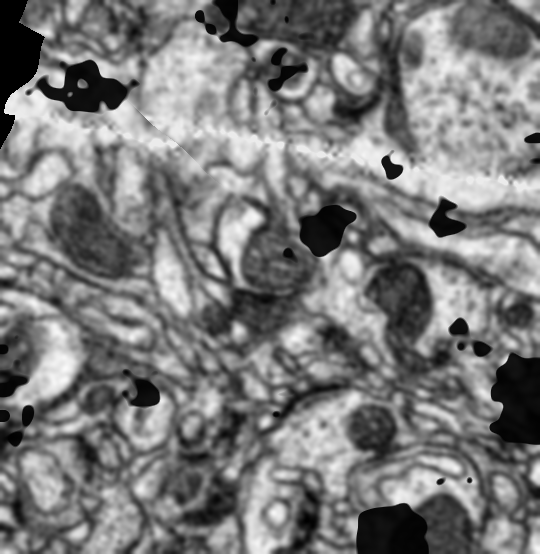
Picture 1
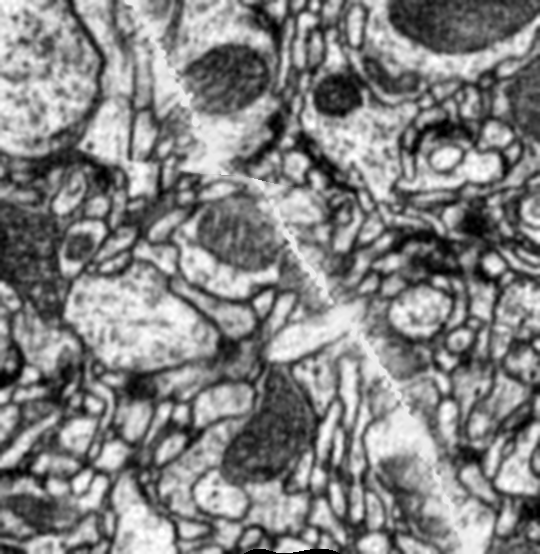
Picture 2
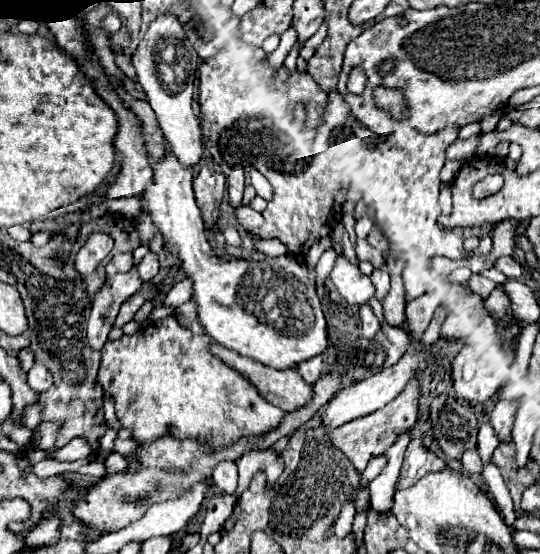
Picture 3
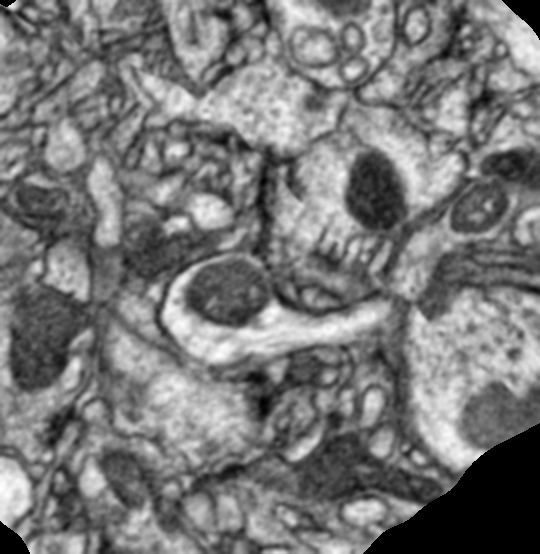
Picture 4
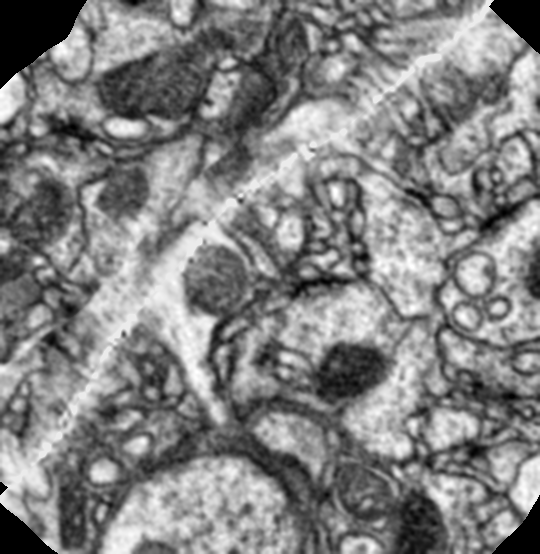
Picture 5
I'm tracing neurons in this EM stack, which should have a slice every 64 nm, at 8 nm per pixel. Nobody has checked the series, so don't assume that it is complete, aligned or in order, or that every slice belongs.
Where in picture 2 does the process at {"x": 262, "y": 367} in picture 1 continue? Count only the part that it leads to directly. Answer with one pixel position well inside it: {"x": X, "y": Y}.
{"x": 345, "y": 236}

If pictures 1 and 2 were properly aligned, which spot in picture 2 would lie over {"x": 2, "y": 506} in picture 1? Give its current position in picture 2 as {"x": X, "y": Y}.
{"x": 520, "y": 443}

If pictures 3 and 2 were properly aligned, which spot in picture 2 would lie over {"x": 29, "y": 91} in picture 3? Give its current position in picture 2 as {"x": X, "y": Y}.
{"x": 26, "y": 25}

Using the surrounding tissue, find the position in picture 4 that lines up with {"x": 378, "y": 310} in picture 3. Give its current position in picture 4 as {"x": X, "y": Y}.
{"x": 178, "y": 208}

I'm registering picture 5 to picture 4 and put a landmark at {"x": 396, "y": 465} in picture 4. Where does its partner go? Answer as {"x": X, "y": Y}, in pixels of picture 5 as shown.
{"x": 88, "y": 495}

